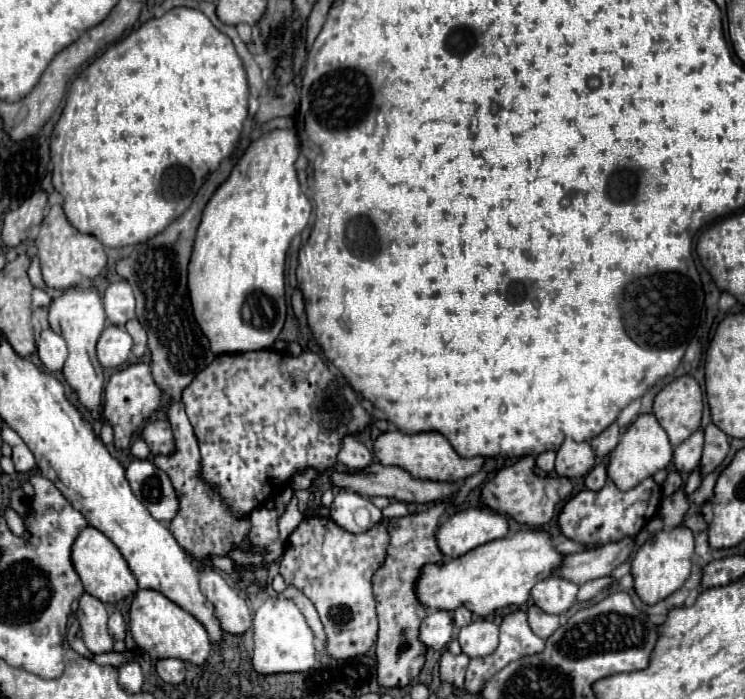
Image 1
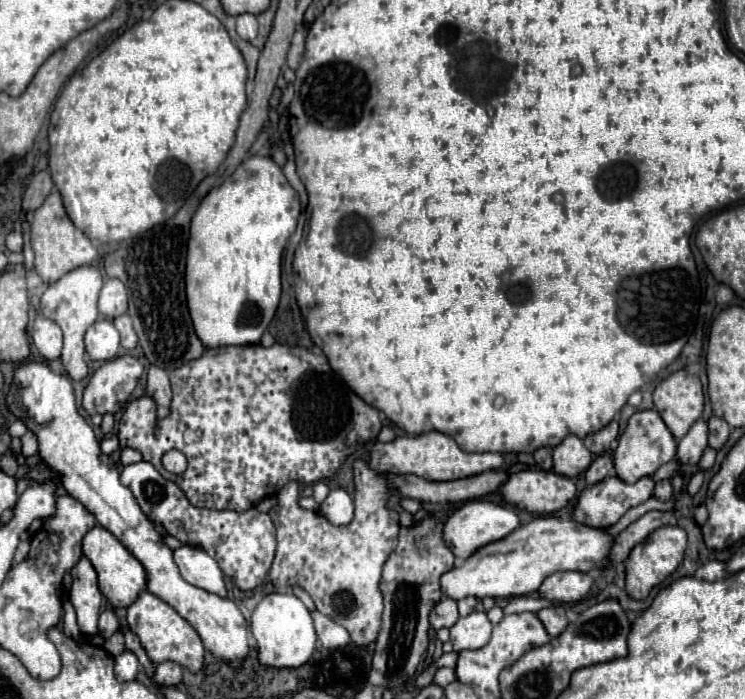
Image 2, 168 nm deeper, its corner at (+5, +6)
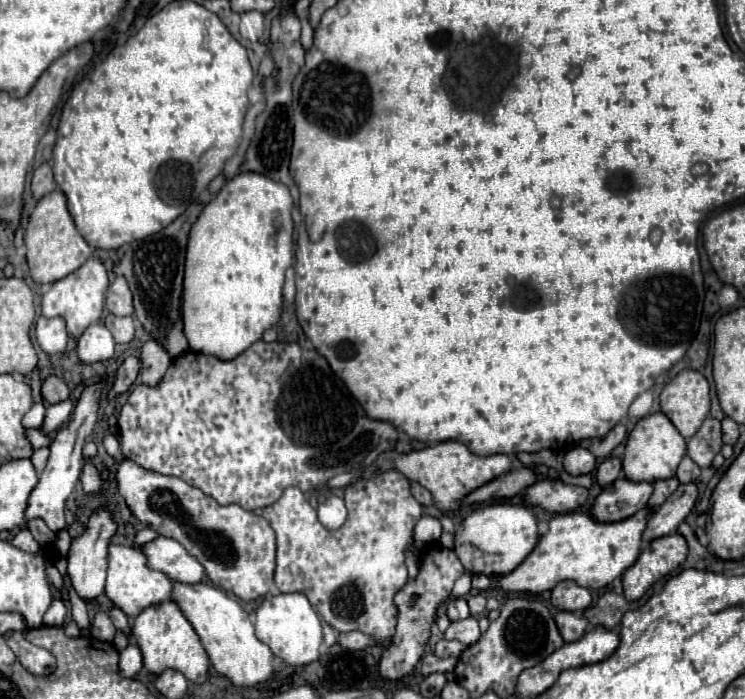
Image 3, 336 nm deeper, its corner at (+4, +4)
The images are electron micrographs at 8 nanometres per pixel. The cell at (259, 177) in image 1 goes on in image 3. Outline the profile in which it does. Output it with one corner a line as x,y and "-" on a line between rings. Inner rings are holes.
239,173
235,175
229,183
223,185
219,195
211,199
205,209
201,211
199,219
195,221
191,233
189,233
189,245
187,245
187,259
185,259
185,281
183,281
183,333
187,333
187,341
193,351
207,353
213,357
219,357
223,361
231,361
231,357
237,357
245,349
249,349
255,341
263,337
263,333
273,327
279,317
281,317
281,307
283,307
283,281
285,281
285,271
293,263
293,219
291,219
291,207
293,199
289,189
283,183
271,181
269,177
263,177
259,173

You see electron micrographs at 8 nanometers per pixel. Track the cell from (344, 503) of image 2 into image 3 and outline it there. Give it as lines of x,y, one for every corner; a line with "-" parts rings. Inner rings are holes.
337,495
327,497
325,503
317,505
317,515
319,515
319,521
321,521
323,527
327,527
327,529
339,529
345,523
345,517
347,517
343,499
337,497

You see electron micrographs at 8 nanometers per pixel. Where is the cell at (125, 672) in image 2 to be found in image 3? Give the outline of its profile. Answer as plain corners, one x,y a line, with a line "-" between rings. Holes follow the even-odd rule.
129,643
119,655
119,671
123,677
135,677
143,667
141,649
135,643

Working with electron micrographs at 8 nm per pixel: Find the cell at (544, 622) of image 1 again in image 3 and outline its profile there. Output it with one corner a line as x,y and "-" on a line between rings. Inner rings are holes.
569,611
557,613
555,621
557,621
557,627
565,641
577,641
579,637
583,637
583,633
587,631
587,625
589,625
589,621
583,615
569,613

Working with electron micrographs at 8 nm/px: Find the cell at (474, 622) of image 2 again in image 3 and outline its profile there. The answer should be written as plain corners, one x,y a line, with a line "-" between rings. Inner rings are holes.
467,617
463,621
453,621
447,631
443,633
445,639
457,639
463,645
473,645
479,641
481,633
479,633
479,623
475,617

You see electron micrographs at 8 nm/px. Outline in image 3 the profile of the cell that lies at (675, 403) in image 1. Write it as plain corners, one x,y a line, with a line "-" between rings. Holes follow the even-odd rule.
693,369
681,371
661,391
661,411
685,439
691,439
711,409
707,379

